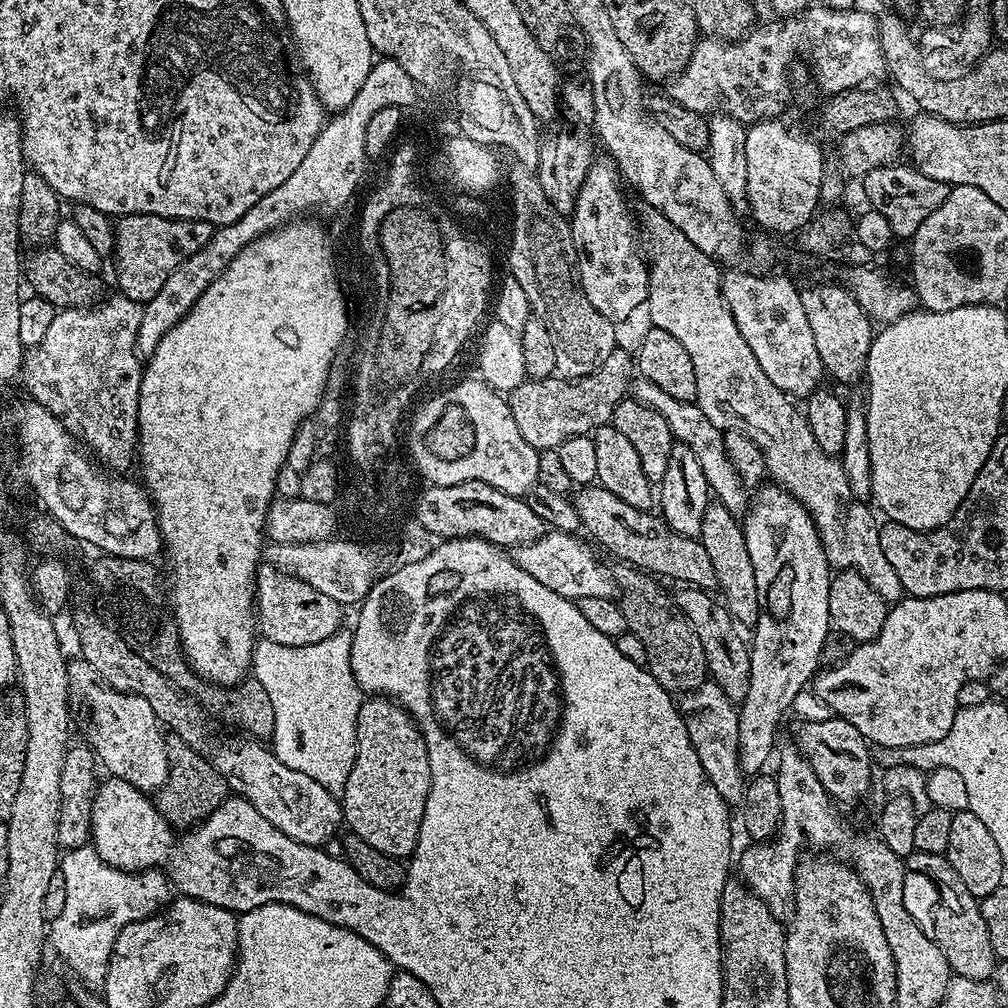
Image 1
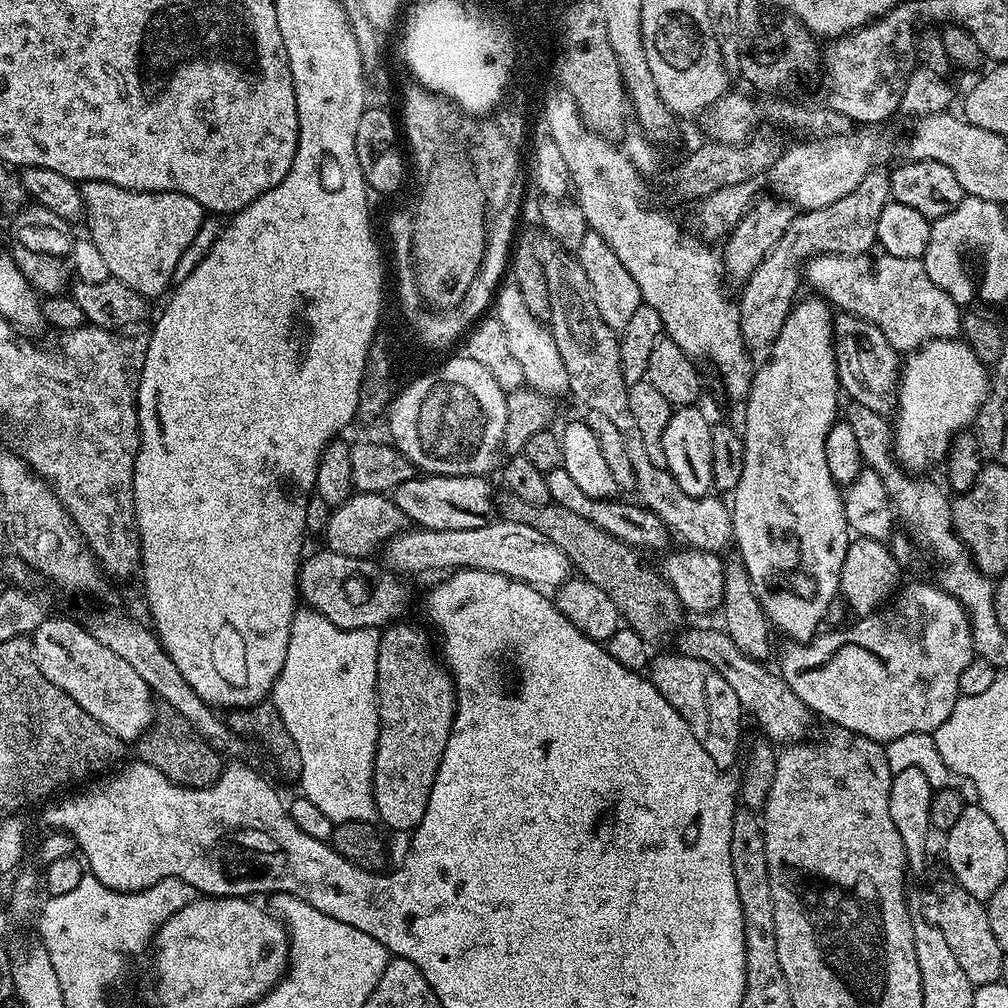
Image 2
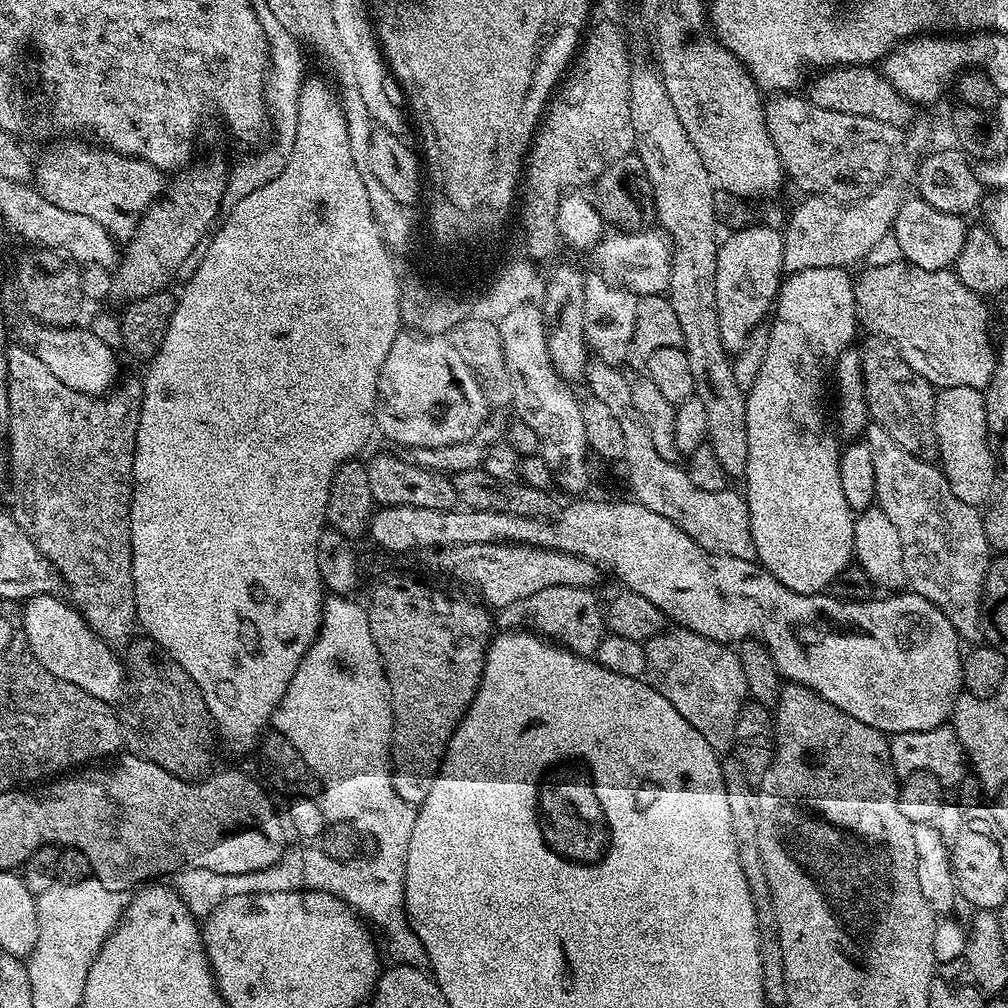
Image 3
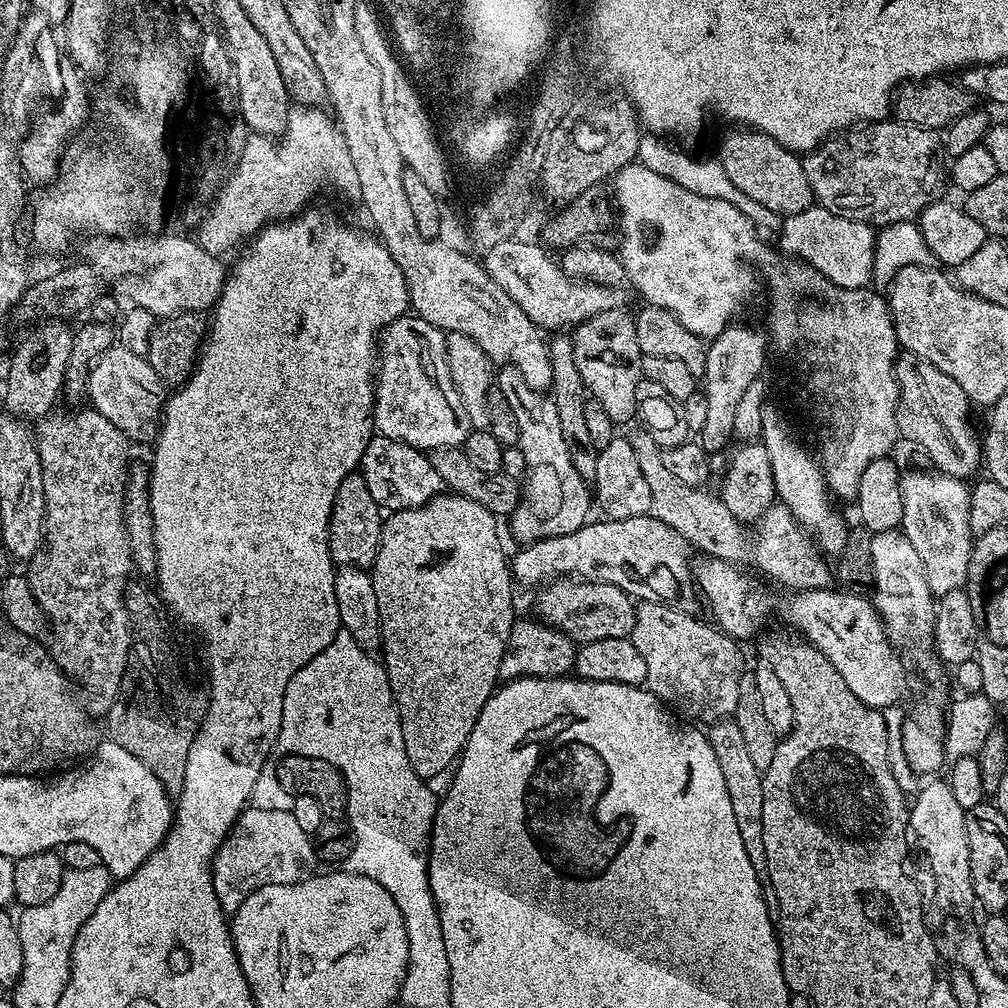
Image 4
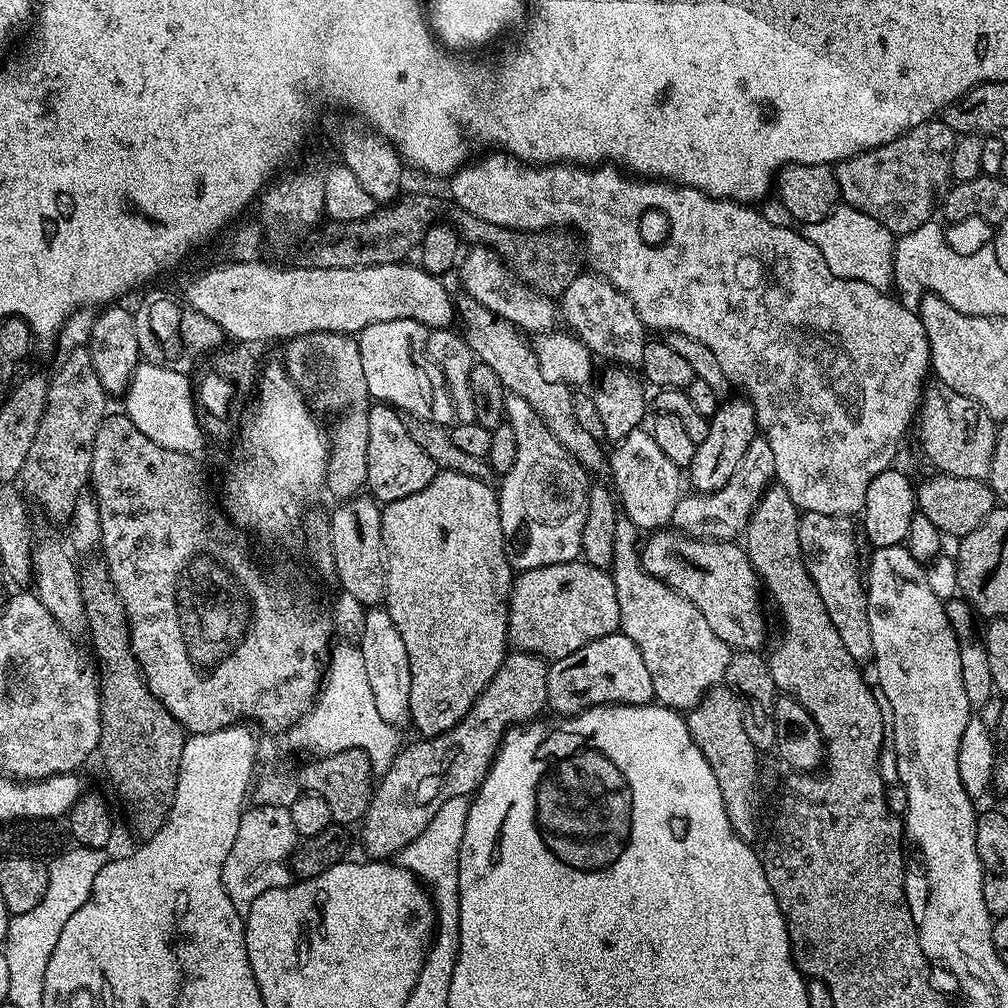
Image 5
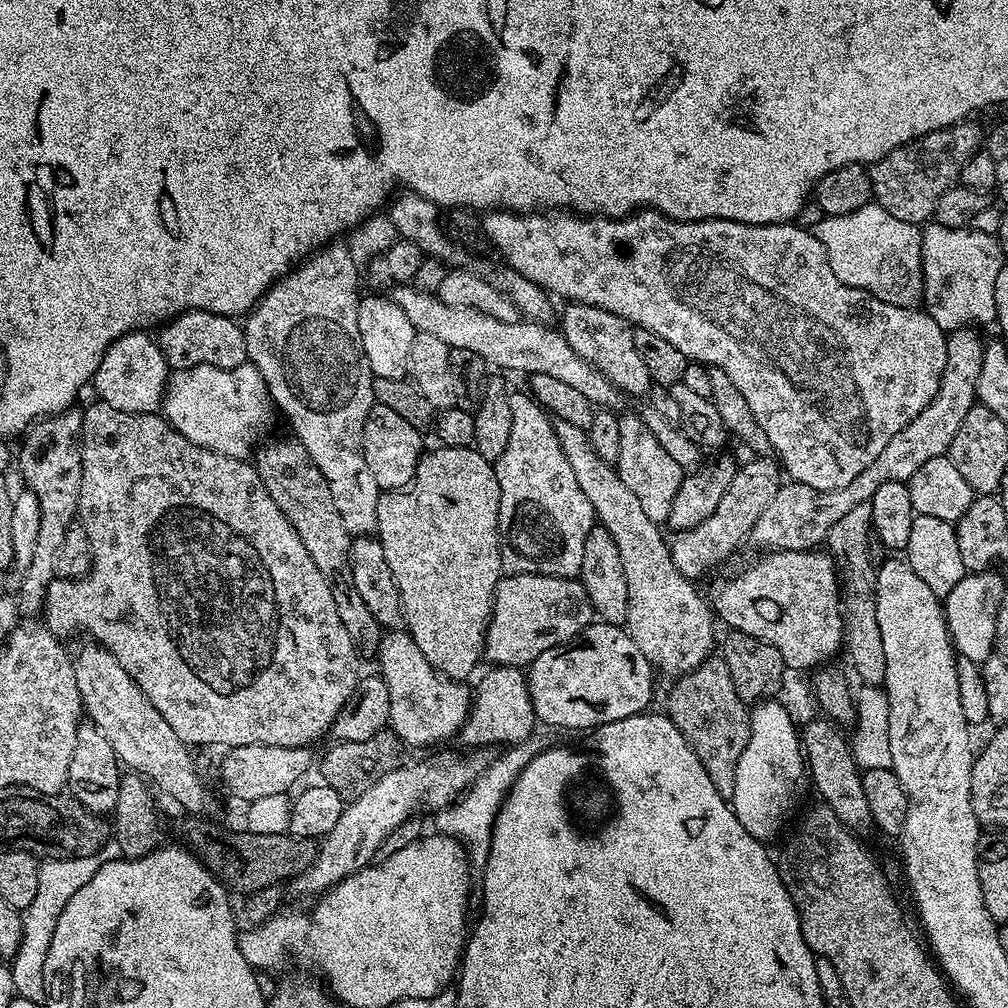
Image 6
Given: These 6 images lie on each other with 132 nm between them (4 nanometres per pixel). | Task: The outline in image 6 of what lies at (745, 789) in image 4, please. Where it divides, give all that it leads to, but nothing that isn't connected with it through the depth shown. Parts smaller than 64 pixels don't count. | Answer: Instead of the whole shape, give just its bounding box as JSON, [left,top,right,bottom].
[666,654,752,801]

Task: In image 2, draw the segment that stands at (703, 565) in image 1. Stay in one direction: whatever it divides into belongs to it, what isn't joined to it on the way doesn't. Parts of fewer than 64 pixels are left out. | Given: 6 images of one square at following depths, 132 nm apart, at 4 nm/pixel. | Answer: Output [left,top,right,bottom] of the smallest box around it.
[545,467,670,550]

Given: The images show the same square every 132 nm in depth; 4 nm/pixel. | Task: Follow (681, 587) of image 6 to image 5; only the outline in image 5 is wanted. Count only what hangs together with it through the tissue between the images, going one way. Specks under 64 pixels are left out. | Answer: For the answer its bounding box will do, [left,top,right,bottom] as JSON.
[458,294,734,710]

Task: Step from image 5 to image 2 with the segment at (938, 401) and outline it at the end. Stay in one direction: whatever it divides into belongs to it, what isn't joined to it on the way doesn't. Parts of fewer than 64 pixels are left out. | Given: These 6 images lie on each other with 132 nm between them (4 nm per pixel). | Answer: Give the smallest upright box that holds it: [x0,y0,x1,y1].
[833,312,902,417]

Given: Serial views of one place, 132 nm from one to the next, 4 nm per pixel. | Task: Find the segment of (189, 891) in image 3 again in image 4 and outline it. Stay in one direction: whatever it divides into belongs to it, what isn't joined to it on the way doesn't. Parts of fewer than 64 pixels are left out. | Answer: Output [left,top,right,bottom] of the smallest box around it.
[212,806,318,914]

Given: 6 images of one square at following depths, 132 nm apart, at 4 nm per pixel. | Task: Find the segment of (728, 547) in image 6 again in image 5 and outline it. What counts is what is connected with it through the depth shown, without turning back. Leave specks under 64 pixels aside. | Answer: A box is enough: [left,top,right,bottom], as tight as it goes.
[671,434,775,541]

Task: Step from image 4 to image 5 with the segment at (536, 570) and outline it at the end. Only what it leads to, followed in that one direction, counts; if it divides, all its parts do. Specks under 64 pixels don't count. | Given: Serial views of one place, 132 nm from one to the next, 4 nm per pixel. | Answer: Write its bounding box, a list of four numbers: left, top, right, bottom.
[640,530,764,650]

